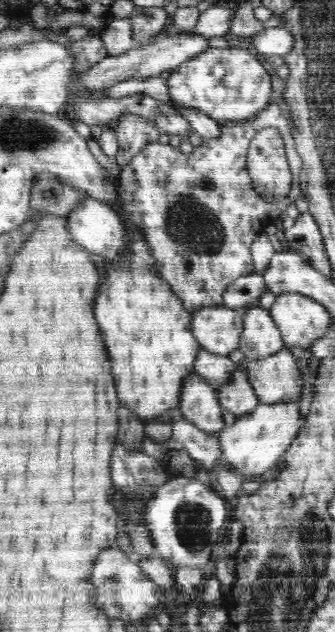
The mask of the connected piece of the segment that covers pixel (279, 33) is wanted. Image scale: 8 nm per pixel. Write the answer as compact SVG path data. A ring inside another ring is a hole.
M282 27L263 28L252 35L251 41L255 47L254 51L275 60L289 53L294 44L290 31Z

